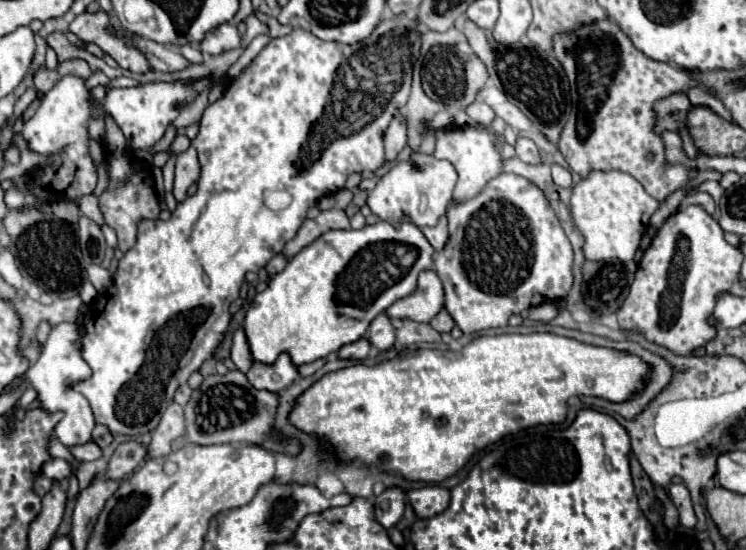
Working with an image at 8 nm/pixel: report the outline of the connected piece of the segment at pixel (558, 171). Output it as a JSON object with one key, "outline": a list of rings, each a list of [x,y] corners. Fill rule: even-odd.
{"outline":[[[551,165],[551,175],[553,175],[555,185],[571,187],[571,173],[567,169],[563,169],[561,165]]]}

